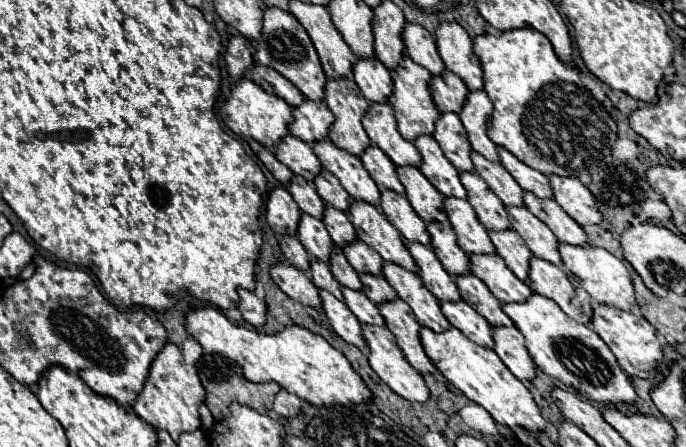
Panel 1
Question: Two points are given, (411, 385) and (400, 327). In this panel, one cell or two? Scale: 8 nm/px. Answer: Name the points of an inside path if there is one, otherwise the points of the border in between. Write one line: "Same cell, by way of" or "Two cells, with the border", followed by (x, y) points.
Two cells, with the border (385, 327), (395, 336), (396, 344), (404, 353), (406, 360), (424, 376)

